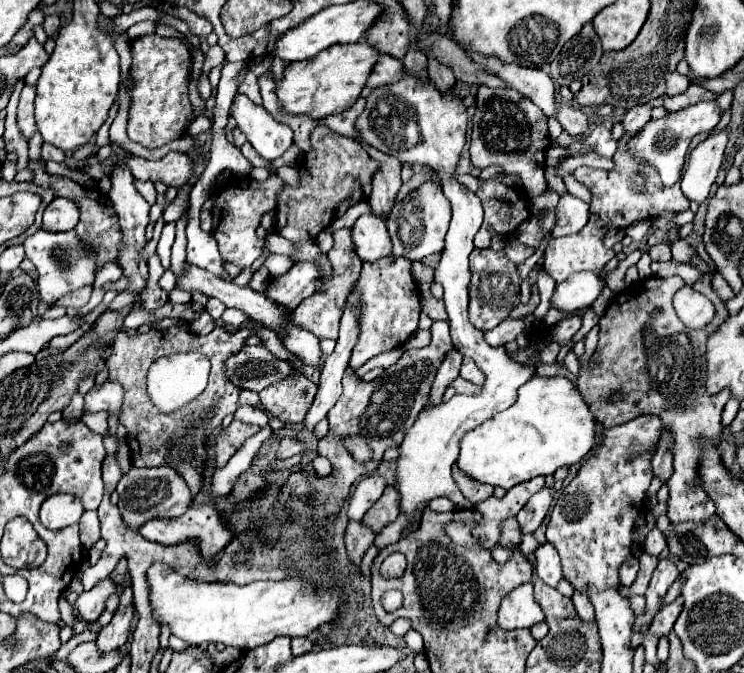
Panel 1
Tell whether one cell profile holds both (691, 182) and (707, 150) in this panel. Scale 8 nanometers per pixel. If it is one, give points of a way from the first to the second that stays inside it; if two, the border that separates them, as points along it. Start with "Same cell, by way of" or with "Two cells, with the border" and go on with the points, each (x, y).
Same cell, by way of (700, 166)

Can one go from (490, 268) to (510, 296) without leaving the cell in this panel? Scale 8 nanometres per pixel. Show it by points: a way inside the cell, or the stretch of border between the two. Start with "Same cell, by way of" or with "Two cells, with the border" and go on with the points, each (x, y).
Same cell, by way of (503, 270)

